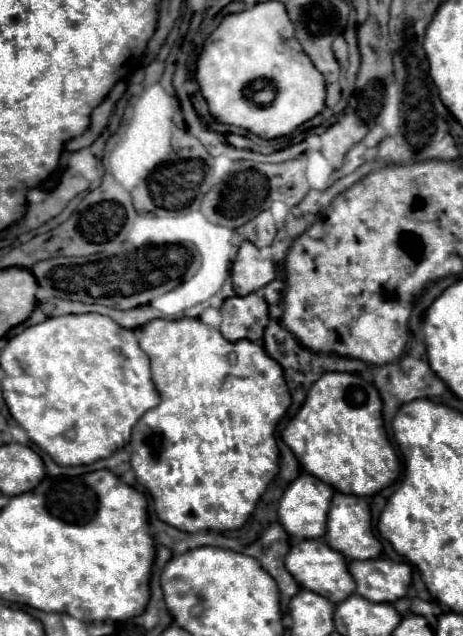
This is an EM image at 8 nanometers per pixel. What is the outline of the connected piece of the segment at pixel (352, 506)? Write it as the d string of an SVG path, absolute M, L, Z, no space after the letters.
M334 493L332 507L328 511L328 531L326 531L326 543L340 551L348 559L376 559L382 553L382 543L372 533L372 515L370 505L364 497L358 495L344 495Z

